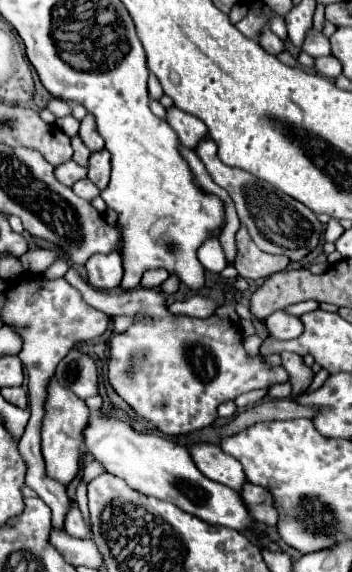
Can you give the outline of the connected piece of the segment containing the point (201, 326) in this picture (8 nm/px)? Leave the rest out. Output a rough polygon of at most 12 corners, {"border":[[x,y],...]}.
{"border":[[94,289],[112,389],[164,435],[288,381],[250,357],[240,327],[174,315],[160,289]]}

